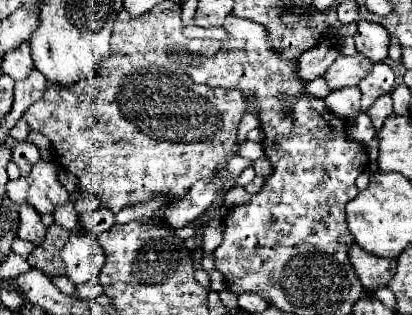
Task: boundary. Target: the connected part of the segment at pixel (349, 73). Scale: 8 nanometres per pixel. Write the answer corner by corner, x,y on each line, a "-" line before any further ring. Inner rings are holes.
341,54
321,78
327,80
329,90
339,90
343,86
357,86
359,80
371,70
371,66
373,62
369,62
361,54
355,54
355,56

